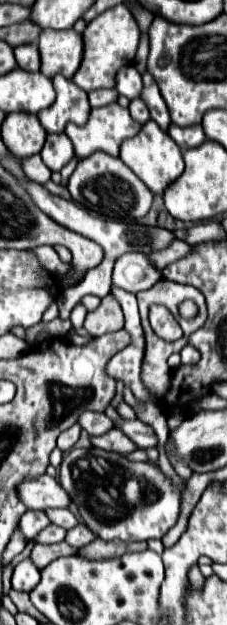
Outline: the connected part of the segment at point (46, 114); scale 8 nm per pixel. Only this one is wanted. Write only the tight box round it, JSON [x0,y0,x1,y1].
[37,75,91,133]

